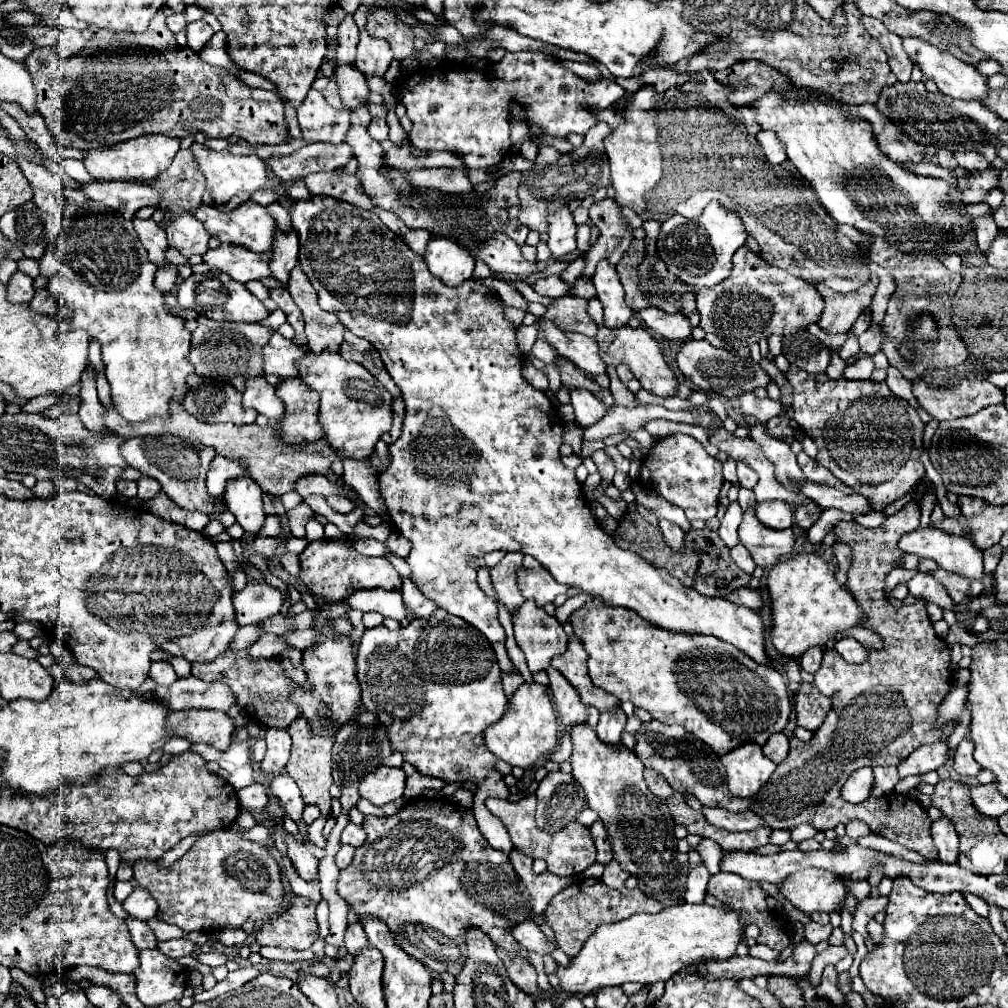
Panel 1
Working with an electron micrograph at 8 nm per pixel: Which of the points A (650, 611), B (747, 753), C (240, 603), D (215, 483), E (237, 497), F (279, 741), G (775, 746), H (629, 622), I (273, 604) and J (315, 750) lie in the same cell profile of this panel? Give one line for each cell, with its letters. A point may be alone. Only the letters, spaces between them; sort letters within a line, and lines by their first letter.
A
B
C I
D
E
F
G
H
J

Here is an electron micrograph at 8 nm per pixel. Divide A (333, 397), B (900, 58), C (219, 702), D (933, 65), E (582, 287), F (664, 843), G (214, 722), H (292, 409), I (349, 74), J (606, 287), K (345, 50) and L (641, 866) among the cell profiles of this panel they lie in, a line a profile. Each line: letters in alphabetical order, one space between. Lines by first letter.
A
B
C
D
E
F L
G
H
I
J
K

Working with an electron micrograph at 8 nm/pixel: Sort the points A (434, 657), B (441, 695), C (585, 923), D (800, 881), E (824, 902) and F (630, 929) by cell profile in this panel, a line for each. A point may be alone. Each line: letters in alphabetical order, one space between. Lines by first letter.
A B
C
D E
F

